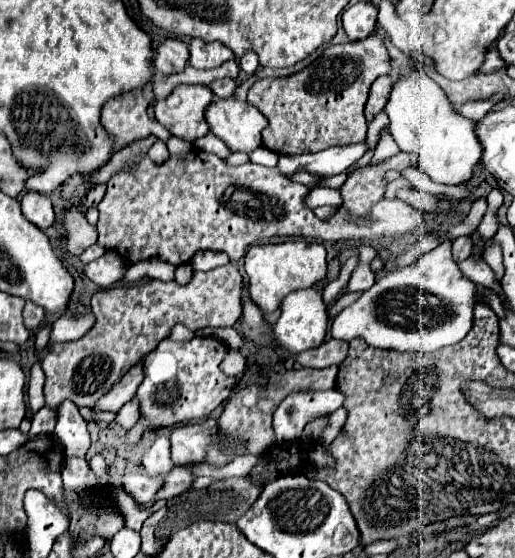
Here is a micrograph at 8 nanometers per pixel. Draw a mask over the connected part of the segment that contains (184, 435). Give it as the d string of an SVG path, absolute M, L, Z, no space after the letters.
M208 418L198 424L186 424L172 430L172 460L176 464L200 464L206 460L206 450L212 444L212 428L218 422Z

